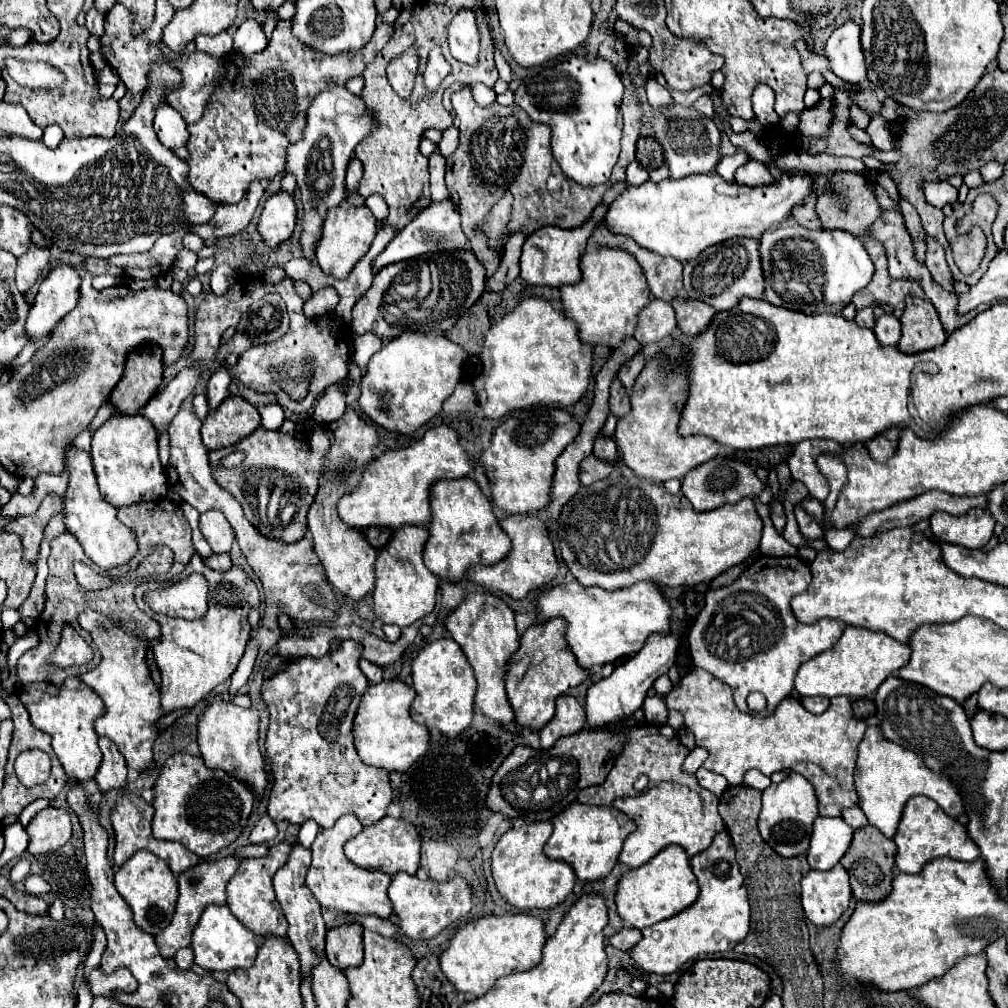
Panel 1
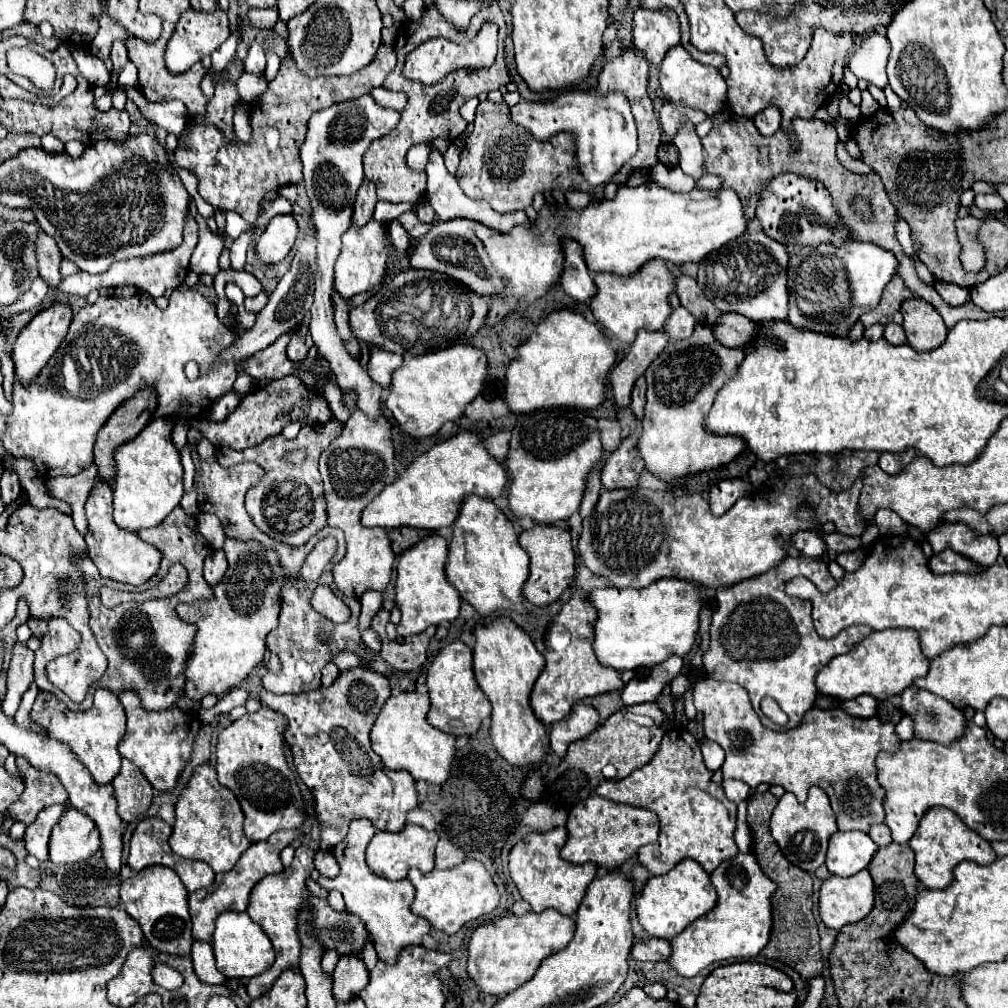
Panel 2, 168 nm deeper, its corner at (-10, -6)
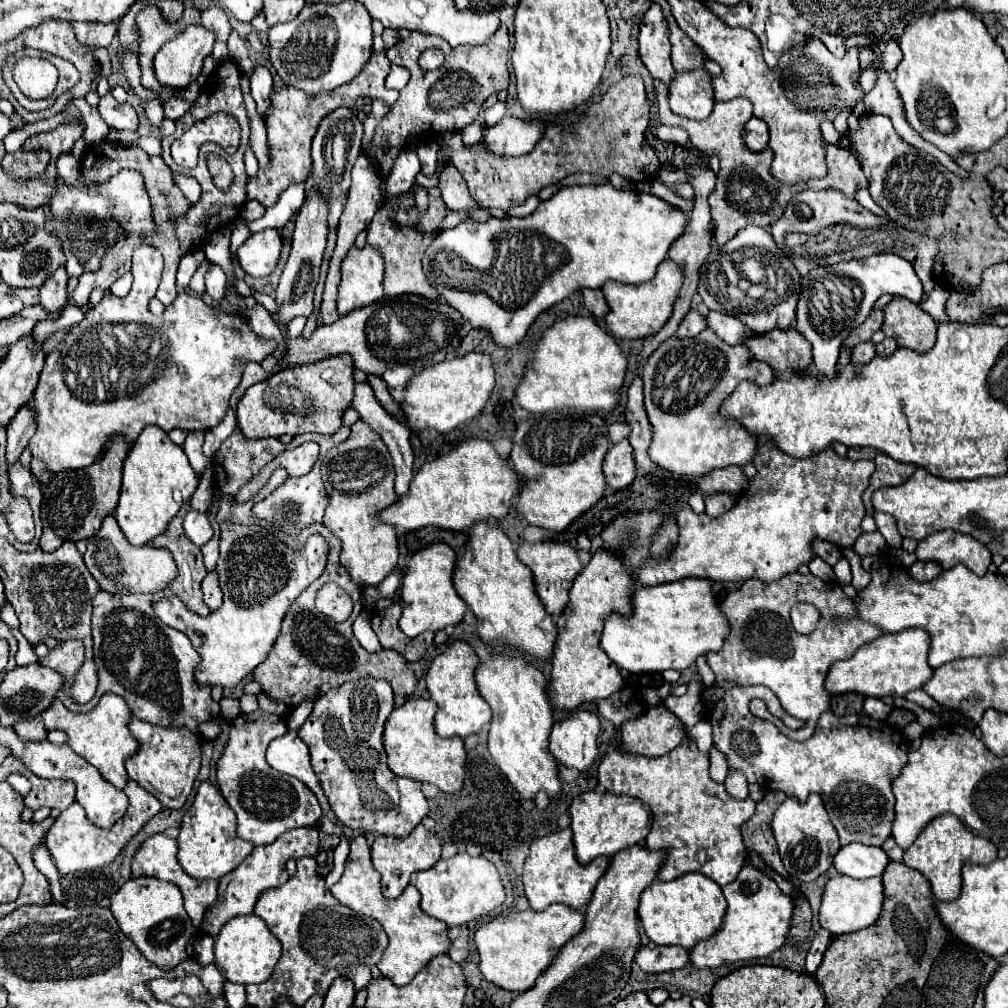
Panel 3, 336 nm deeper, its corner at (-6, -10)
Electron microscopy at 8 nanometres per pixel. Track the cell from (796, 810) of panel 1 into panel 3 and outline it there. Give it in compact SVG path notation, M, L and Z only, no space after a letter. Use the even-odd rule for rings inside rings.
M809 794L805 804L799 804L797 798L787 798L775 810L771 826L779 846L783 866L791 874L791 878L799 882L811 882L817 880L821 874L825 874L827 868L833 864L835 852L841 848L837 832L823 808L819 794Z

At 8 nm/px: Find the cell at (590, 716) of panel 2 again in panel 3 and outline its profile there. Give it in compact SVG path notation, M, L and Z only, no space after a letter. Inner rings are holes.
M575 710L565 720L553 724L549 750L559 764L583 772L599 756L597 734L599 718L587 710Z

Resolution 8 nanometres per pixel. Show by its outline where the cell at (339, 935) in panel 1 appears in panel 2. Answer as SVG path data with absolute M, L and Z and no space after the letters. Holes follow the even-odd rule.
M345 956L337 962L333 972L333 998L335 1002L353 1000L369 982L369 972L361 958Z

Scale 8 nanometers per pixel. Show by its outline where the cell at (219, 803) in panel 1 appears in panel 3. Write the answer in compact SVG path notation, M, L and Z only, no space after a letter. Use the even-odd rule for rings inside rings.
M201 782L197 788L193 806L185 812L181 822L181 832L177 838L177 858L181 868L193 878L221 878L235 870L245 856L251 852L253 844L235 836L235 812L227 806L219 788L211 782Z

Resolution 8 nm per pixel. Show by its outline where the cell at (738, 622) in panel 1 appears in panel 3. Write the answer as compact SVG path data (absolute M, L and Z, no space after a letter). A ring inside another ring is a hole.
M797 572L787 574L785 578L765 584L759 580L747 580L739 590L727 594L727 598L719 604L721 612L729 620L729 634L725 644L719 652L707 654L707 664L715 674L717 688L733 688L733 686L755 686L763 684L775 692L783 710L797 720L803 720L805 726L801 730L787 730L777 718L773 718L763 700L751 700L751 712L761 720L771 720L787 738L791 740L807 740L815 732L815 724L829 708L829 692L823 688L827 670L831 662L843 660L855 654L859 646L879 638L883 632L881 628L859 622L847 620L849 614L855 614L855 606L851 598L839 588L839 584L831 584L821 580L813 574L801 576ZM799 602L807 602L817 606L821 618L811 634L799 634L793 630L789 622L789 606ZM833 616L841 616L837 626L831 624Z

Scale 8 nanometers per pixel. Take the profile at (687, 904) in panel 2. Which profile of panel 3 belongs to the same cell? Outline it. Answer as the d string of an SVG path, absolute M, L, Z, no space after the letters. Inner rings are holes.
M687 872L671 882L655 880L651 886L647 886L639 902L639 920L651 942L659 946L673 944L691 948L695 942L719 930L725 908L727 902L719 884L699 872Z

